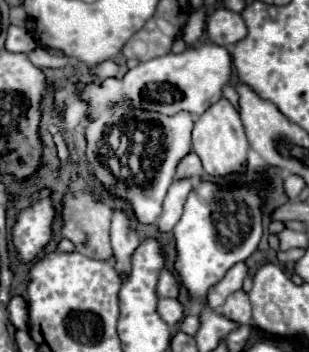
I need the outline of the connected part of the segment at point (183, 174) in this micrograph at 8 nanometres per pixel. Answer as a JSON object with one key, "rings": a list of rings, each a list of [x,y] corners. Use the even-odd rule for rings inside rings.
{"rings":[[[190,152],[182,162],[180,162],[180,166],[178,166],[178,172],[176,172],[176,178],[200,178],[204,174],[204,170],[202,170],[202,164],[200,164],[200,158],[194,154],[194,152]]]}

